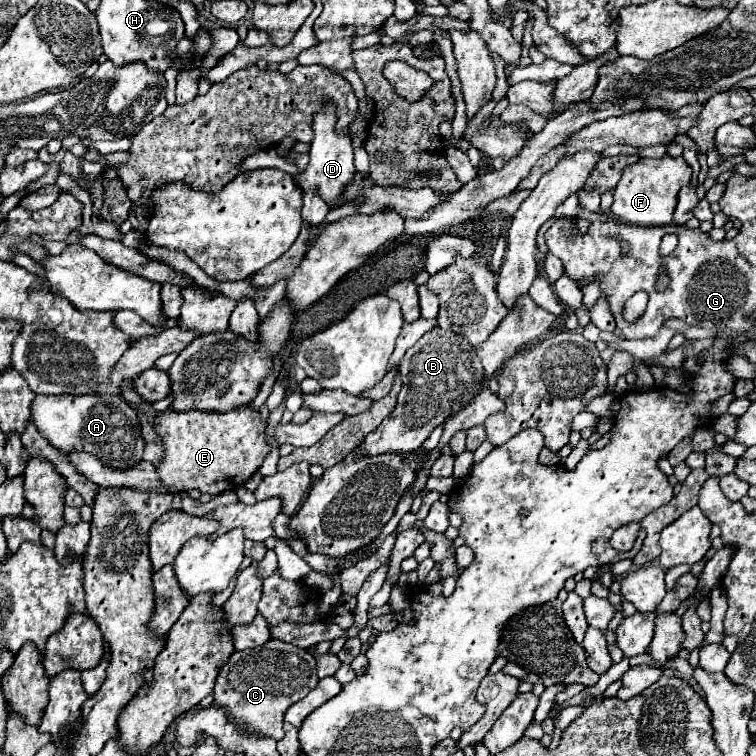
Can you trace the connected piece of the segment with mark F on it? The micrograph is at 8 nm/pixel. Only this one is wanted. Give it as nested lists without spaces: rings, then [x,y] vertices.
[[[683,156],[671,158],[641,158],[637,164],[625,166],[621,180],[615,186],[615,200],[611,212],[627,224],[635,226],[665,226],[673,220],[677,194],[683,186],[691,182],[691,166],[685,162]]]

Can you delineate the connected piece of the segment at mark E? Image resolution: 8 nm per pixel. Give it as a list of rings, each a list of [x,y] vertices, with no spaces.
[[[241,406],[227,414],[199,414],[199,410],[175,414],[173,410],[167,410],[153,420],[153,426],[165,448],[163,460],[155,470],[167,494],[189,490],[219,494],[227,490],[227,486],[239,488],[259,470],[269,452],[265,422],[259,412],[249,406]]]

